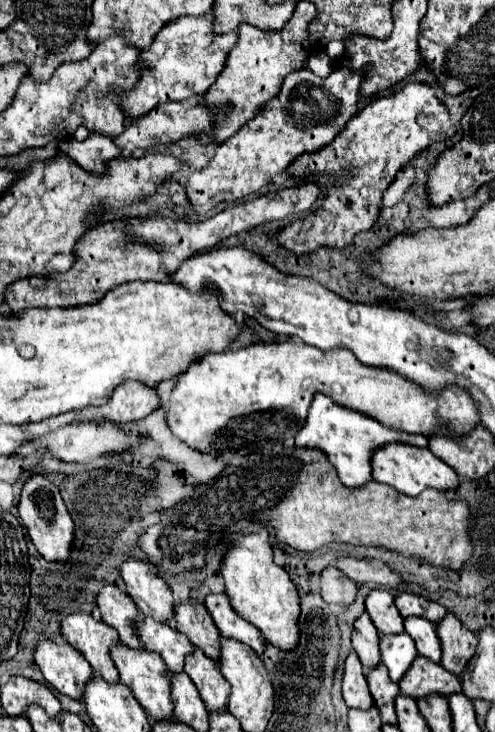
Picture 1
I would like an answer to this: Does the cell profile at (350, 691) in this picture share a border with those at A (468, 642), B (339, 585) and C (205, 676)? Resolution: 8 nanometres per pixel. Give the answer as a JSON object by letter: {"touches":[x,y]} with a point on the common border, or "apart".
{"A":"apart","B":"apart","C":"apart"}

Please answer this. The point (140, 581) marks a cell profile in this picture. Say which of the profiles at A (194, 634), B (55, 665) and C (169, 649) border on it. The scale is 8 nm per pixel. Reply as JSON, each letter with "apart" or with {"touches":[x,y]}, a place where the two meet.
{"A":{"touches":[174,614]},"B":"apart","C":{"touches":[155,620]}}

